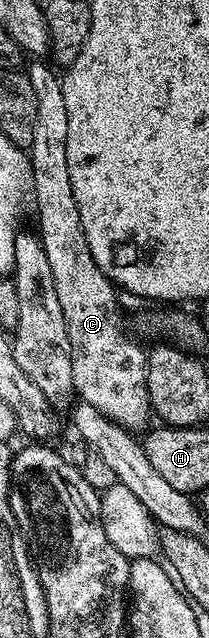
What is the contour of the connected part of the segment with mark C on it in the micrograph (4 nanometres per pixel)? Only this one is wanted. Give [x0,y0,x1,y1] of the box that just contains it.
[25,59,153,431]

